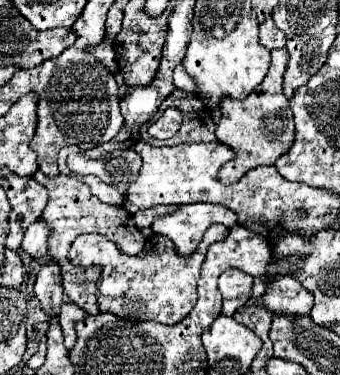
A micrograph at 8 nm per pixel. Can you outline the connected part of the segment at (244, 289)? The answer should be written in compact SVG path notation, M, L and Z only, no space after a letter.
M229 268L219 276L219 290L223 294L223 314L233 316L251 298L253 278L241 270Z

